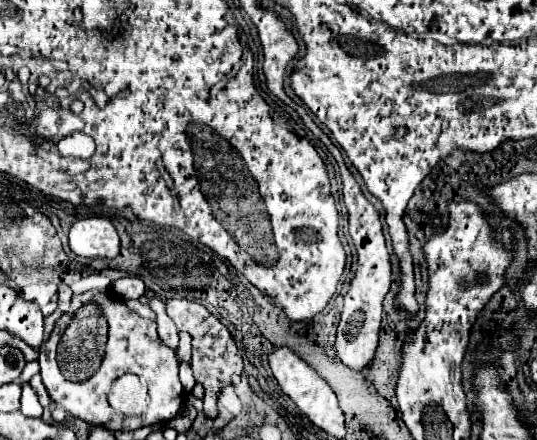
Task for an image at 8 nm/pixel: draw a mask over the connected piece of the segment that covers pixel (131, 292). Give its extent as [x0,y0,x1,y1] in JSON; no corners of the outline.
[112,276,144,300]

